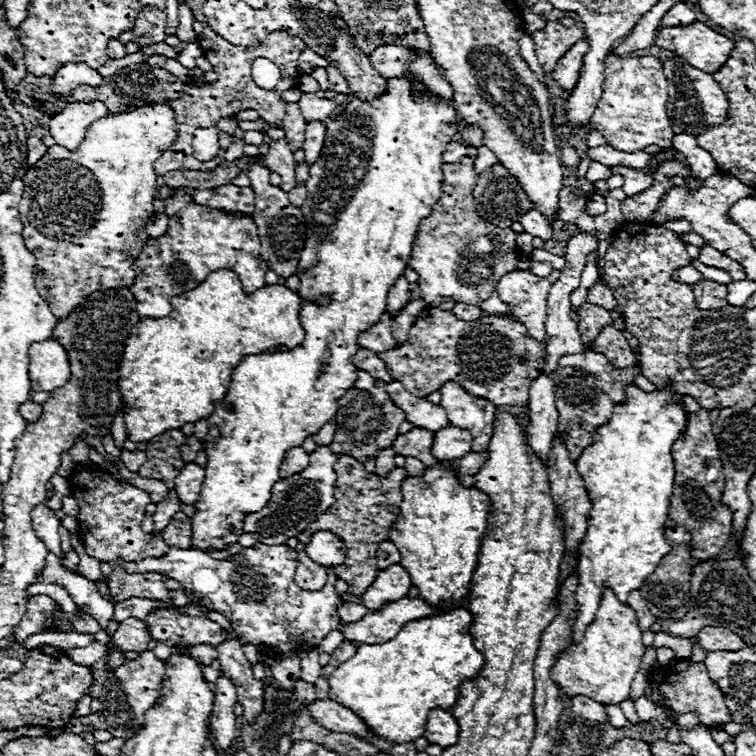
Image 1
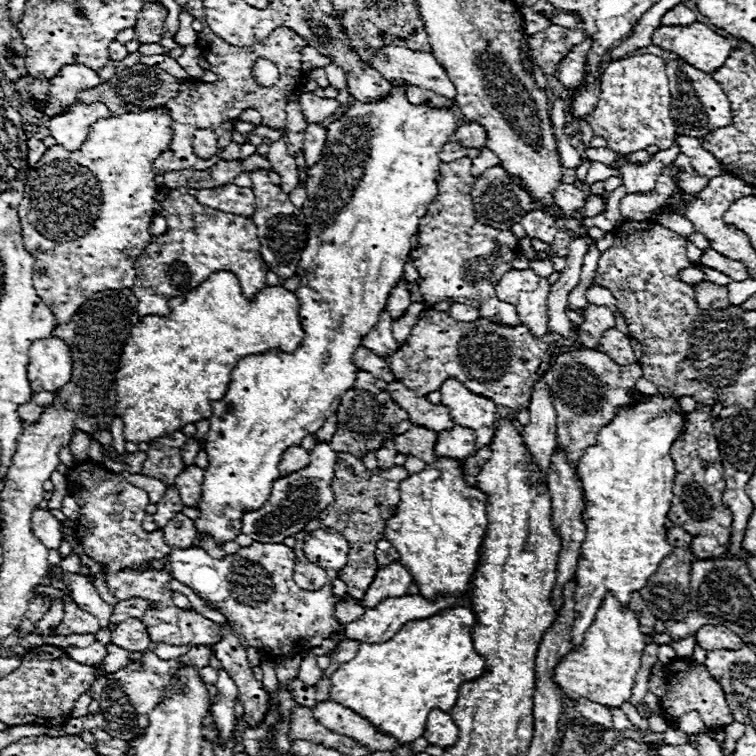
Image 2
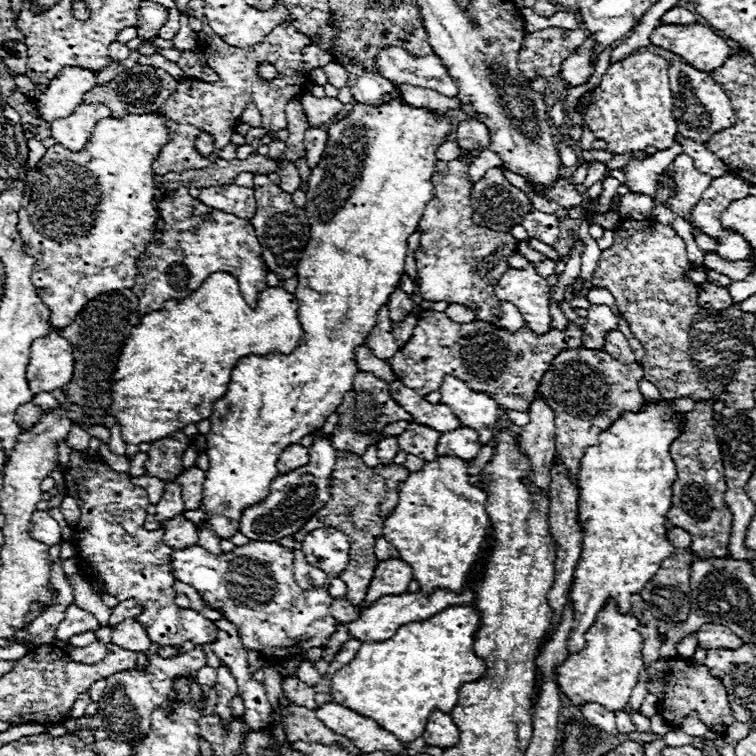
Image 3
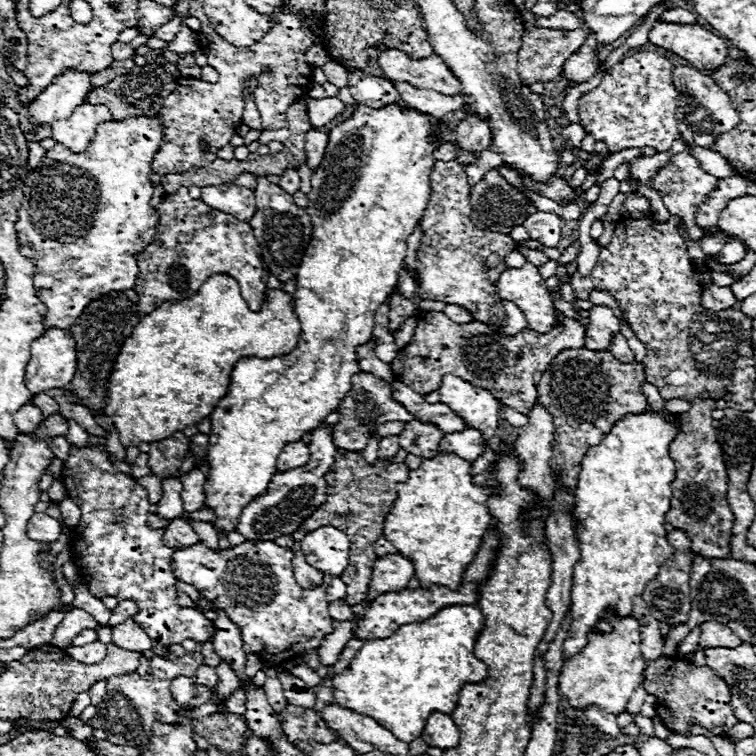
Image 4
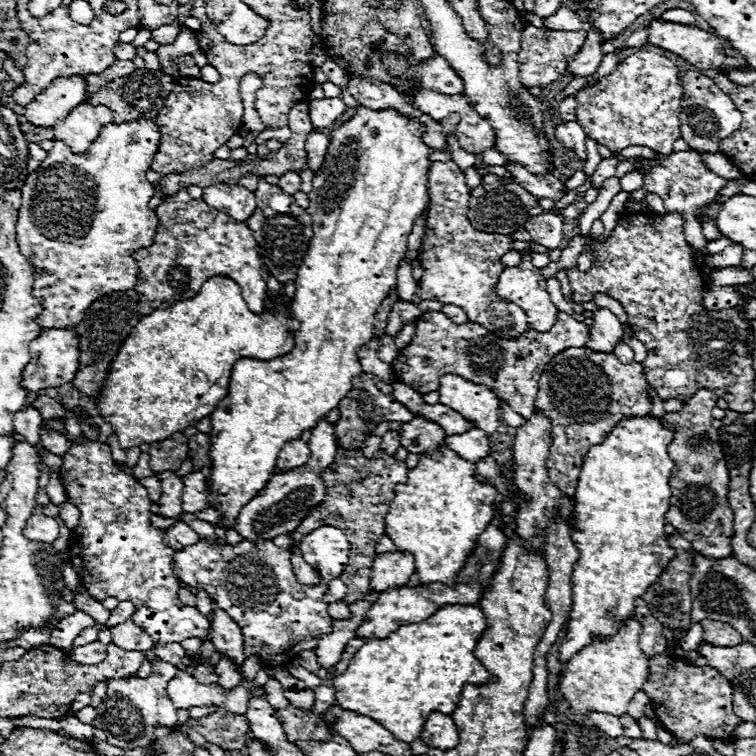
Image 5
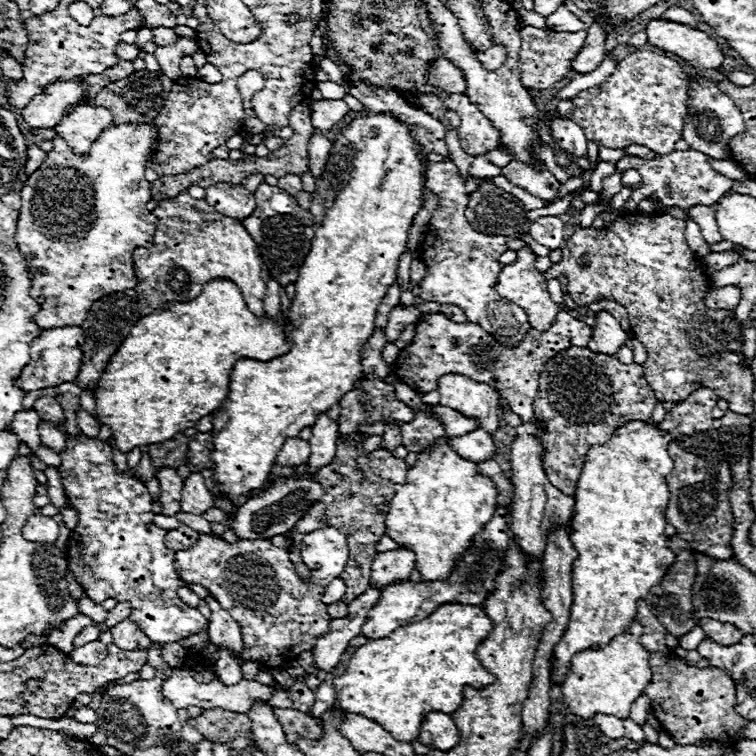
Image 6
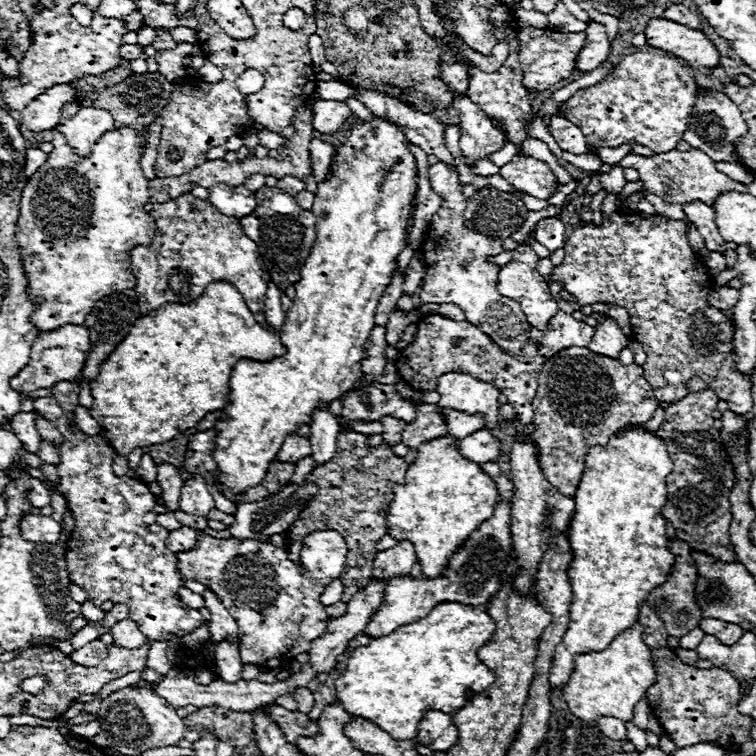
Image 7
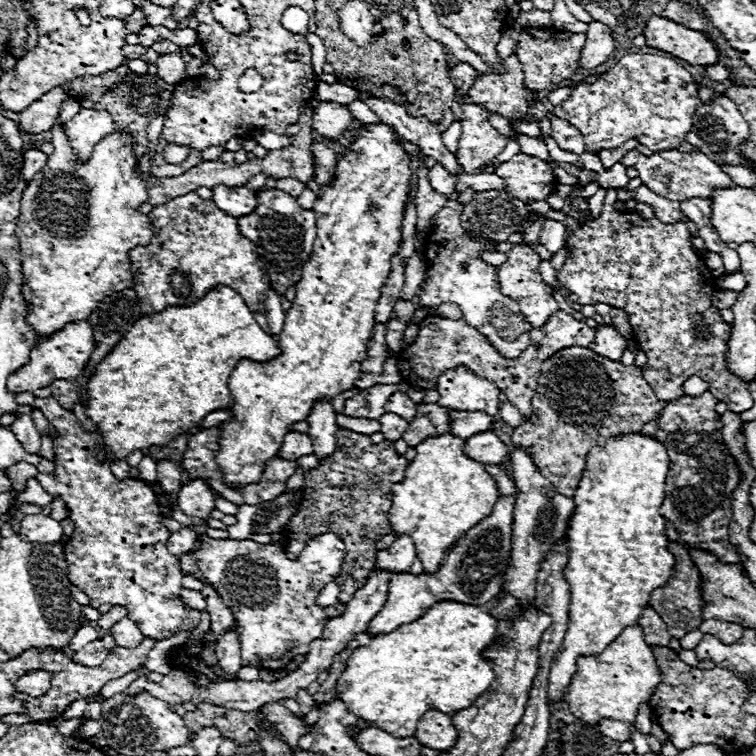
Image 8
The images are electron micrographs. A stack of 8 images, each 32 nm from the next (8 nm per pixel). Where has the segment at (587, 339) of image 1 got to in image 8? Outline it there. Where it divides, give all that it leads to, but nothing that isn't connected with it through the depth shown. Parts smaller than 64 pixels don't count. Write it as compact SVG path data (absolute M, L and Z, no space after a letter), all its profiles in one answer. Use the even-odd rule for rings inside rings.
M600 326L600 328L596 328L596 338L588 348L592 348L592 352L596 352L600 356L608 356L608 360L620 362L620 356L626 346L628 346L628 342L614 330L614 326L610 326L610 328Z

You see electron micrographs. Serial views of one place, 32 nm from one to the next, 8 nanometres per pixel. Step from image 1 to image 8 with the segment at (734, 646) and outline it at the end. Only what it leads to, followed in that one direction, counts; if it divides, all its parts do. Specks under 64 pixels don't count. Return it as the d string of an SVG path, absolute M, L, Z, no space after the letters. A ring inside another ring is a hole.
M702 620L700 630L704 634L716 636L724 644L738 642L742 638L742 634L744 634L744 628L740 624L734 624L734 622L718 622L718 620Z

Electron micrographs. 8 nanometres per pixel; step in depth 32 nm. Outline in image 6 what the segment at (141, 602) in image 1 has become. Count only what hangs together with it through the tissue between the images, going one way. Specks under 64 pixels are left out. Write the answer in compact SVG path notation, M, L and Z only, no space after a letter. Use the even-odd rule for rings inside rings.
M118 602L112 610L108 610L108 616L106 616L106 620L104 620L104 626L106 626L106 628L112 628L112 626L116 626L118 622L126 620L128 616L130 616L130 604Z

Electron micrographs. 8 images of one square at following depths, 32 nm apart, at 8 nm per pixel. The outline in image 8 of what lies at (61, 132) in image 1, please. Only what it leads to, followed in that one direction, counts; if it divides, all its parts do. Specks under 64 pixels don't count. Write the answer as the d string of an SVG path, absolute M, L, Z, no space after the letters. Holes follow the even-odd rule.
M82 108L74 118L66 122L70 146L80 162L86 162L92 156L92 148L114 130L116 128L112 116L104 110L94 108Z

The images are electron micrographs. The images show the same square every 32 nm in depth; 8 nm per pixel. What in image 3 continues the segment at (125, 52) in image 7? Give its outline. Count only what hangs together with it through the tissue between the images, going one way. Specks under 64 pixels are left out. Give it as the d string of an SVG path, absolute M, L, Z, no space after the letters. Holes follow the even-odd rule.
M112 42L112 46L110 46L110 56L112 56L112 60L124 60L124 58L128 58L130 54L132 54L132 50L130 50L126 44Z

